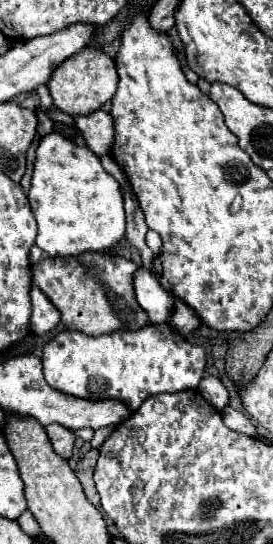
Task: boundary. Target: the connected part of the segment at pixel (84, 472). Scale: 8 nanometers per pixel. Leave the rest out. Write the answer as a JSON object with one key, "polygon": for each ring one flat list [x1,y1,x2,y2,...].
{"polygon":[[90,450,90,452,86,452,86,454,78,460,76,476,78,476,78,480,82,482,82,488,84,488,86,498,98,508,98,506,100,506,100,498,98,498,98,492,96,492,96,488,94,488,94,480,92,480,92,472,94,472,96,460,98,460,98,450]]}

